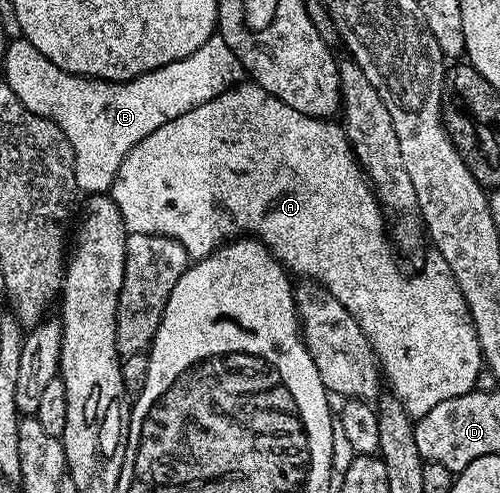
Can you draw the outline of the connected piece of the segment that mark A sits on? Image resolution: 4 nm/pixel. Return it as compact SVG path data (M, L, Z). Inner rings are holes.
M258 84L233 85L222 95L194 107L194 111L186 111L186 115L178 115L178 119L170 119L170 123L162 123L158 131L150 131L150 135L146 135L146 139L142 139L142 143L134 146L126 155L126 159L122 159L122 167L118 167L118 175L114 175L110 196L114 199L122 223L129 233L153 233L174 239L182 243L192 261L209 257L221 245L247 235L267 245L285 269L293 274L301 273L299 275L301 278L315 279L326 291L330 291L330 295L338 299L338 303L342 303L342 307L350 311L350 315L362 327L366 339L376 352L376 359L380 362L387 382L389 379L392 383L391 392L400 400L402 407L406 407L409 415L413 419L418 419L426 415L426 411L438 407L438 403L446 403L446 399L458 399L458 395L466 395L477 388L476 380L480 377L480 369L482 373L482 358L480 344L476 338L476 328L472 326L472 319L468 315L468 304L465 303L462 291L454 279L454 271L450 271L450 263L446 263L446 259L442 259L440 253L429 252L430 255L425 259L420 273L414 274L413 277L407 277L400 270L400 265L396 262L398 253L390 240L384 211L353 154L352 146L348 144L343 128L334 122L335 120L323 117L302 115L302 111L286 107L282 99L270 95Z

